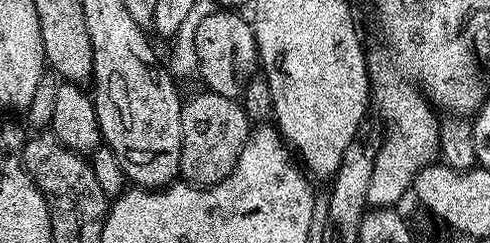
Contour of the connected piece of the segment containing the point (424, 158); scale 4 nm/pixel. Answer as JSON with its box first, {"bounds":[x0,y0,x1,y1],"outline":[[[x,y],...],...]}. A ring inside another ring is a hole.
{"bounds":[367,93,442,207],"outline":[[[374,93],[371,109],[377,112],[381,125],[385,128],[385,138],[376,146],[375,165],[371,171],[371,183],[367,183],[367,202],[373,207],[393,207],[404,193],[410,192],[413,178],[428,165],[434,164],[439,157],[439,138],[442,126],[437,126],[437,117],[429,110],[426,98],[419,93]]]}

